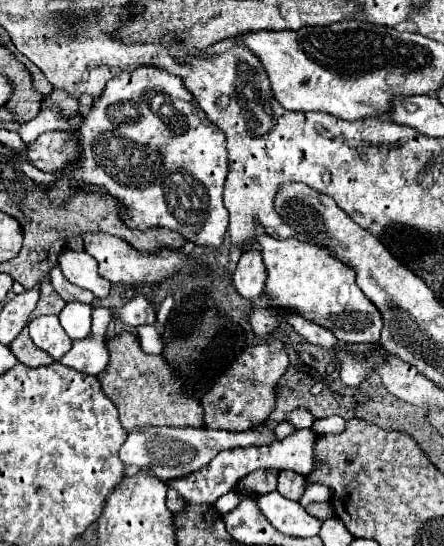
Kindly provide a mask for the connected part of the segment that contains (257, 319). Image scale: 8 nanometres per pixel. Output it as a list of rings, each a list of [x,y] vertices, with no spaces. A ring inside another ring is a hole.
[[[255,222],[255,234],[259,234],[259,246],[261,246],[261,254],[267,266],[267,292],[271,294],[269,298],[261,298],[257,302],[253,302],[253,312],[249,316],[249,322],[253,326],[253,332],[261,338],[269,336],[281,322],[281,314],[277,314],[279,310],[289,310],[293,308],[295,312],[299,312],[301,316],[305,316],[307,320],[313,320],[321,326],[325,326],[327,330],[331,330],[339,340],[343,342],[377,342],[381,336],[381,328],[383,328],[383,318],[381,312],[377,310],[377,306],[361,292],[361,288],[355,282],[357,272],[345,264],[343,260],[339,260],[337,256],[333,256],[329,252],[329,248],[321,248],[317,244],[309,244],[309,242],[301,242],[295,238],[273,238],[267,234],[267,230]]]

